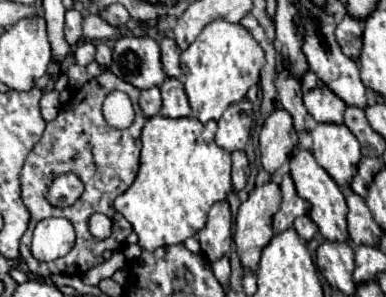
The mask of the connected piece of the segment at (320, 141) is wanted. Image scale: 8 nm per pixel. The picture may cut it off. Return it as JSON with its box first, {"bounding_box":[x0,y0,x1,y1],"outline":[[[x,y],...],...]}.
{"bounding_box":[311,123,361,185],"outline":[[[317,123],[311,131],[311,153],[317,163],[337,181],[337,185],[349,185],[357,163],[361,161],[359,141],[351,129],[343,123]]]}

